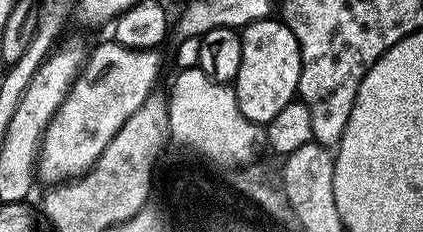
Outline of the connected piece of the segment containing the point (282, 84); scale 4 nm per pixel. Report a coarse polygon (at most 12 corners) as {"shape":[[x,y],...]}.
{"shape":[[272,17],[242,28],[233,84],[260,125],[296,98],[299,42]]}

